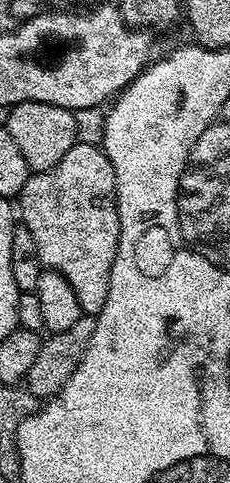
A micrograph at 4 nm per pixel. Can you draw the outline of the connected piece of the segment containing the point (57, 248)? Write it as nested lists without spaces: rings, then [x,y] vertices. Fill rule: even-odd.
[[[78,141],[74,143],[71,149],[67,149],[63,161],[59,161],[59,165],[55,165],[46,171],[35,171],[30,174],[27,185],[23,185],[19,196],[19,219],[20,222],[31,233],[31,237],[35,237],[35,245],[37,252],[41,258],[42,264],[52,271],[59,272],[63,277],[67,277],[69,284],[75,289],[75,293],[79,297],[79,305],[82,312],[96,313],[103,309],[103,305],[107,301],[107,289],[109,288],[109,278],[111,277],[111,265],[117,256],[117,246],[119,245],[119,213],[117,212],[117,186],[115,185],[115,169],[111,165],[111,161],[105,156],[104,150],[100,146],[97,147],[93,143],[84,143]]]

